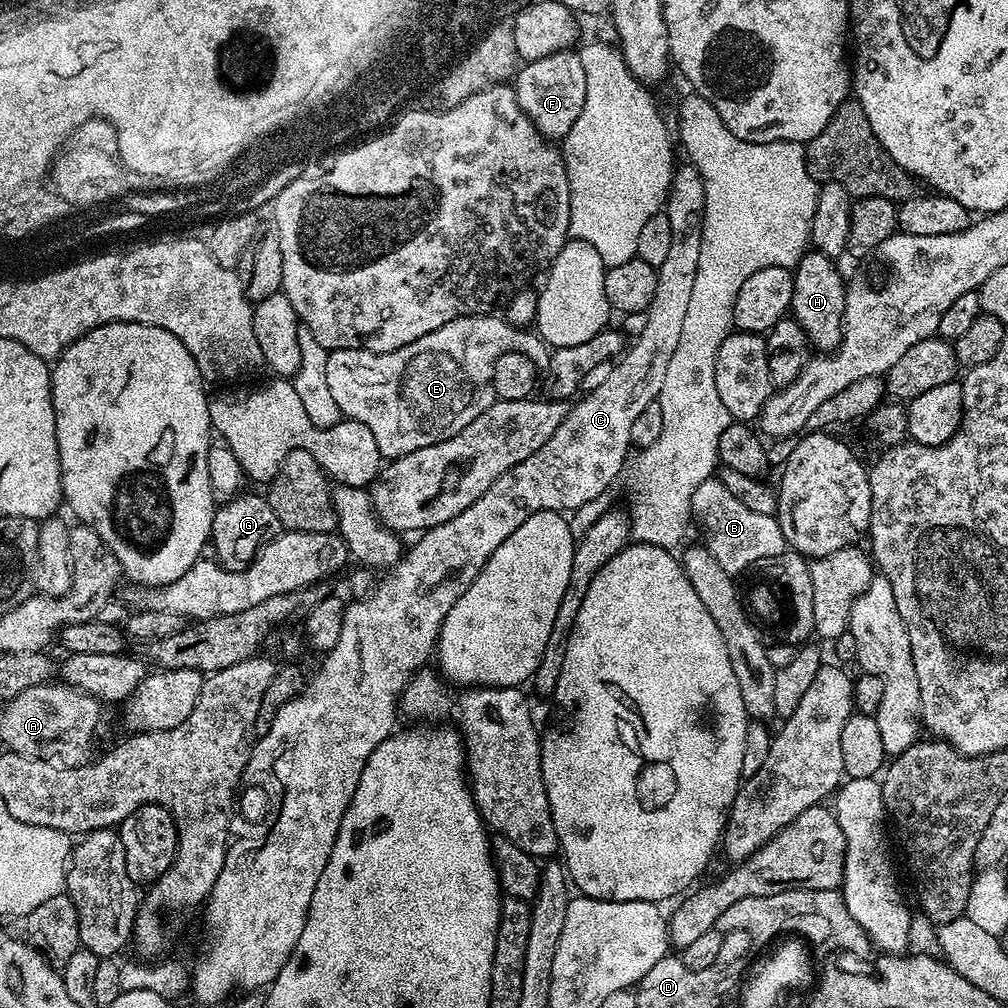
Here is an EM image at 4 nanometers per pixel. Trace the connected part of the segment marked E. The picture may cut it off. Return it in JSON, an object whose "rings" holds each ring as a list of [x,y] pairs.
{"rings":[[[452,319],[448,323],[444,323],[440,328],[415,339],[414,342],[399,347],[398,350],[390,352],[372,352],[364,348],[333,349],[328,354],[326,360],[326,381],[332,397],[334,397],[336,404],[338,404],[341,415],[347,419],[362,422],[364,426],[369,426],[371,434],[374,435],[374,440],[378,444],[381,457],[393,460],[400,456],[405,456],[408,453],[412,453],[414,450],[422,449],[424,446],[433,445],[434,442],[444,441],[446,438],[453,437],[454,434],[465,429],[474,418],[478,418],[479,414],[484,413],[491,404],[495,403],[496,395],[491,386],[494,362],[496,362],[498,357],[504,352],[519,352],[520,354],[526,355],[526,358],[530,358],[538,370],[546,370],[548,368],[549,358],[552,353],[549,345],[531,329],[521,328],[517,325],[496,320],[455,321]]]}

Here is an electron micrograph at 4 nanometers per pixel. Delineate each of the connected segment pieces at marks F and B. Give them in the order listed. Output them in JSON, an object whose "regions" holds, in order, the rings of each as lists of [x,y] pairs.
{"regions":[[[[565,50],[550,54],[546,58],[527,61],[514,77],[514,93],[517,106],[542,137],[552,142],[563,141],[578,120],[578,114],[582,112],[582,102],[586,98],[586,72],[582,70],[579,55],[575,51]]],[[[713,478],[698,486],[691,496],[691,508],[695,523],[698,522],[704,532],[705,547],[714,554],[718,564],[733,576],[750,566],[755,567],[762,558],[773,557],[774,554],[785,551],[779,520],[750,510],[719,479]]]]}

